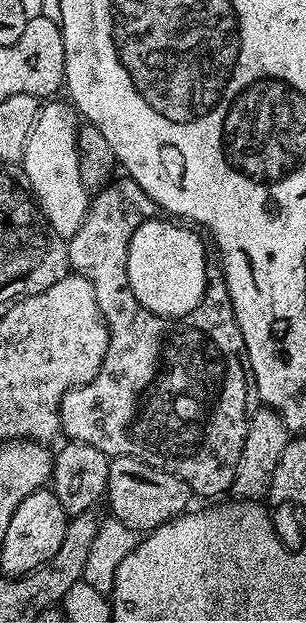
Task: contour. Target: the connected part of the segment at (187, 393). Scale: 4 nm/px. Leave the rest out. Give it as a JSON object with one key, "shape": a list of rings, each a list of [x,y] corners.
{"shape":[[[120,176],[117,182],[112,182],[107,186],[108,183],[103,188],[95,191],[94,197],[89,201],[84,222],[78,228],[78,232],[74,232],[71,238],[67,239],[69,267],[75,273],[92,282],[94,296],[98,300],[98,308],[102,312],[104,322],[108,326],[108,347],[106,348],[106,356],[102,360],[102,364],[98,368],[94,380],[90,380],[85,386],[75,386],[73,390],[66,392],[62,396],[62,400],[60,401],[60,428],[63,437],[74,442],[90,444],[90,448],[98,448],[98,452],[107,454],[112,458],[130,456],[131,458],[140,458],[143,462],[149,462],[154,468],[162,468],[162,472],[170,472],[170,476],[178,476],[178,480],[182,480],[191,488],[193,495],[200,497],[201,494],[202,497],[208,498],[204,500],[215,499],[212,498],[215,494],[225,493],[224,495],[227,495],[232,489],[232,481],[236,475],[236,465],[242,456],[242,444],[246,440],[246,432],[248,431],[248,420],[250,417],[250,409],[248,410],[250,371],[248,369],[246,344],[242,340],[242,332],[238,328],[238,320],[234,316],[230,292],[224,283],[224,268],[219,264],[209,265],[208,283],[204,289],[202,300],[198,304],[198,308],[191,310],[185,318],[175,320],[160,318],[157,314],[150,313],[145,306],[140,306],[128,283],[128,273],[126,272],[128,249],[130,248],[130,240],[134,236],[135,230],[144,221],[155,219],[158,214],[158,207],[156,201],[150,196],[146,196],[144,189],[132,178]]]}

